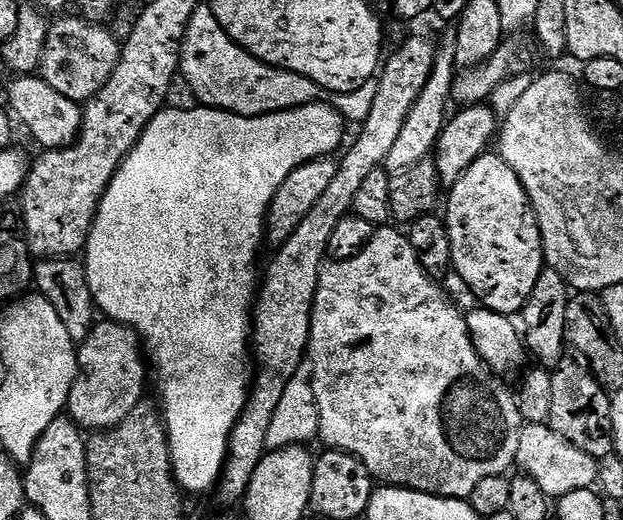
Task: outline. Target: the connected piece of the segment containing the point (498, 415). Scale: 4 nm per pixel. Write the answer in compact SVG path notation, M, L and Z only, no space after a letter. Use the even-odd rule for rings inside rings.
M381 226L381 227L378 227L378 228L377 228L377 229L376 229L376 231L374 231L374 233L373 233L373 237L372 237L372 238L371 238L371 242L367 242L367 246L363 246L363 250L359 250L359 254L355 254L355 258L347 258L347 259L346 259L346 260L334 260L334 261L332 261L332 262L329 262L329 263L326 263L326 265L325 265L325 267L324 267L324 268L322 268L322 269L321 269L321 273L320 273L320 274L319 274L319 286L318 286L318 287L317 287L317 289L316 289L316 290L315 290L315 306L314 306L314 307L313 307L313 313L312 313L312 314L311 314L311 334L310 334L310 335L309 335L309 351L308 351L308 353L307 353L307 364L308 364L308 367L309 367L309 368L310 368L310 369L311 369L311 379L312 379L312 381L313 381L313 393L314 393L314 394L315 394L315 402L316 402L316 403L317 403L317 409L318 409L318 410L319 410L319 440L320 440L320 443L322 443L322 442L323 442L323 443L325 443L325 445L324 445L324 447L325 447L325 448L326 448L326 449L329 449L329 450L336 450L336 451L338 451L338 452L346 452L346 453L347 453L347 454L351 454L351 455L352 455L352 456L354 456L354 457L355 457L355 458L359 458L359 459L360 459L360 460L361 460L361 461L362 461L362 462L363 462L363 466L367 466L367 470L368 470L368 471L369 471L369 473L371 473L371 474L372 474L372 476L373 476L373 479L374 479L374 481L377 481L377 482L380 482L380 483L381 483L381 484L382 484L382 485L385 485L385 486L392 486L392 487L394 487L394 488L410 488L410 490L411 490L411 491L413 491L413 492L422 492L422 493L423 493L423 494L431 494L431 495L432 495L432 496L441 496L441 497L442 497L442 498L444 498L444 500L464 500L464 501L468 501L468 498L469 498L469 495L470 495L470 494L471 494L471 490L475 490L475 486L479 486L479 482L480 482L480 481L481 481L481 480L482 480L482 479L483 479L483 478L495 478L495 477L496 477L496 476L504 476L504 475L506 475L506 473L508 473L508 472L509 472L509 471L510 471L510 470L509 470L509 469L508 469L508 468L509 468L509 467L511 467L511 466L512 466L512 467L514 467L514 465L516 465L516 464L517 464L517 454L518 454L518 452L519 452L519 438L520 438L520 437L521 437L521 429L522 429L522 427L523 427L523 421L522 421L522 418L521 418L521 415L520 415L520 414L519 414L519 406L518 406L518 405L517 405L517 397L516 397L516 395L515 395L515 392L514 392L514 389L513 389L513 388L512 388L512 387L511 387L511 388L510 388L510 389L509 389L509 388L508 388L508 386L507 386L507 385L505 385L505 384L504 384L504 382L506 382L506 381L505 381L505 380L504 380L504 379L502 379L502 377L501 377L501 376L500 376L500 375L498 375L498 374L497 374L497 373L496 373L496 372L494 372L494 370L493 370L493 368L492 368L492 366L491 366L491 365L489 365L489 364L487 364L487 363L486 363L486 362L485 362L485 360L484 360L484 359L483 359L483 358L482 358L482 357L481 357L481 356L480 356L480 355L479 355L479 354L478 354L478 353L477 353L477 350L476 350L476 348L475 348L475 346L474 346L474 345L473 345L473 342L472 342L472 334L470 334L470 332L469 332L469 328L468 328L468 322L467 322L467 320L466 320L466 313L465 313L465 312L464 312L464 311L462 311L462 310L461 310L461 312L460 312L460 310L459 310L459 309L457 309L457 308L456 308L456 306L455 306L455 305L453 305L453 304L452 304L452 302L451 302L451 301L449 301L449 296L448 296L448 294L447 294L447 293L445 293L445 292L444 292L444 290L443 290L443 289L441 289L441 288L440 288L440 286L439 286L439 285L437 285L437 284L440 284L440 283L438 283L438 281L437 281L437 280L436 280L436 279L434 279L434 277L432 277L432 276L429 276L429 275L427 275L427 273L425 273L425 271L424 271L424 270L423 270L423 266L422 266L422 265L421 265L421 263L420 263L420 262L419 262L419 258L418 258L418 257L417 257L417 251L416 251L416 250L414 250L414 248L413 248L413 247L412 247L412 246L411 246L411 242L410 242L410 241L409 241L409 237L408 237L408 235L406 235L406 233L405 233L405 232L404 232L404 231L402 231L402 229L401 229L401 228L400 228L400 227L397 227L397 226Z

